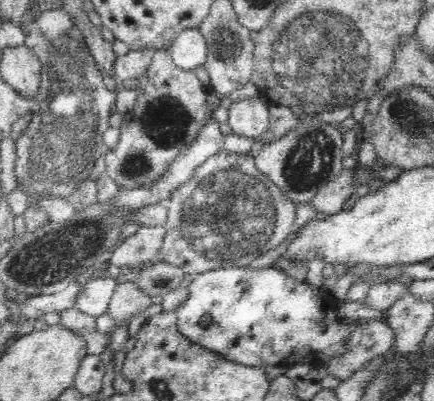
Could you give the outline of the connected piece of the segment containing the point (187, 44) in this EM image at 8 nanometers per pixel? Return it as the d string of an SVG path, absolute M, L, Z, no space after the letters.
M198 27L179 32L168 49L174 64L184 71L204 65L208 56L206 39Z

